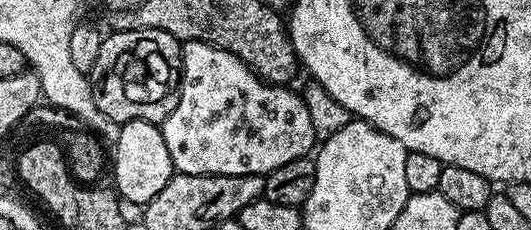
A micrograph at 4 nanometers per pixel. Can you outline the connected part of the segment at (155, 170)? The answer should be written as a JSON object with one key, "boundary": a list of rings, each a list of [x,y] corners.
{"boundary":[[[130,120],[120,127],[120,135],[114,145],[116,159],[111,159],[110,174],[116,177],[114,190],[120,198],[130,200],[139,206],[147,206],[173,176],[170,152],[166,148],[164,131],[155,122],[146,120]]]}

